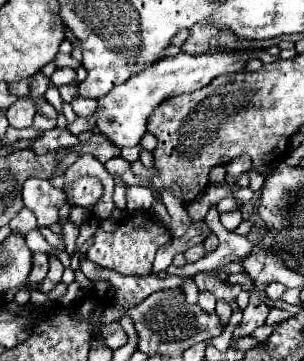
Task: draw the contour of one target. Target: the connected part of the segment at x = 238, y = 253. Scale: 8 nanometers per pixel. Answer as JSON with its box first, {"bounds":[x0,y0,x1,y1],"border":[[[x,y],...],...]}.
{"bounds":[166,205,254,277],"border":[[[213,205],[210,208],[204,221],[220,241],[218,249],[208,253],[208,255],[204,255],[196,263],[186,264],[181,268],[170,265],[166,270],[168,276],[194,277],[200,271],[216,271],[216,269],[228,265],[228,263],[238,263],[238,259],[244,259],[244,257],[248,257],[252,253],[252,249],[254,249],[252,241],[248,241],[246,237],[240,237],[240,235],[230,233],[228,229],[224,229],[220,222],[217,205]]]}

